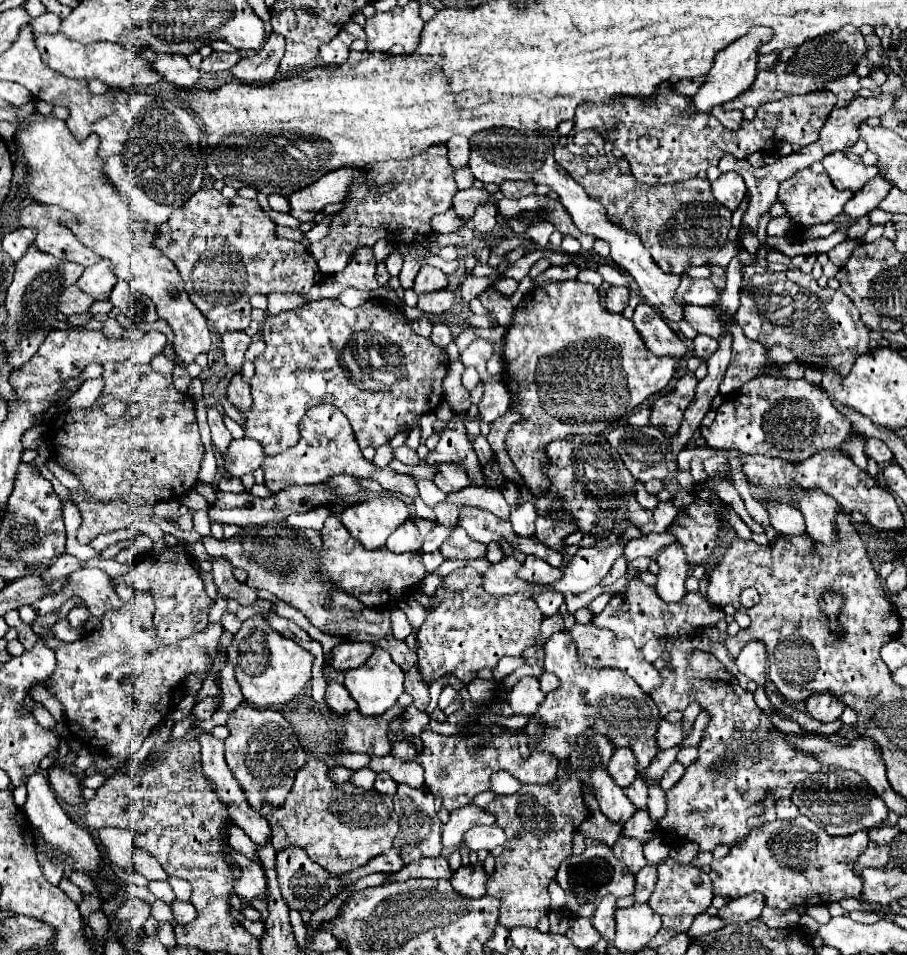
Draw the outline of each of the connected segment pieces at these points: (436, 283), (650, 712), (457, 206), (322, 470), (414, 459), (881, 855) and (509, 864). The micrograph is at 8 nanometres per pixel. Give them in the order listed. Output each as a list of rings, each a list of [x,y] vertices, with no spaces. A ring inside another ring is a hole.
[[[422,266],[420,272],[416,274],[416,280],[414,280],[414,292],[416,292],[416,294],[424,294],[424,292],[444,290],[446,284],[448,284],[446,274],[444,274],[440,268]]]
[[[566,630],[556,632],[546,640],[544,670],[554,672],[560,679],[560,686],[546,696],[532,722],[526,726],[530,738],[532,732],[536,732],[536,746],[540,750],[552,752],[558,760],[566,760],[576,744],[576,738],[584,730],[596,728],[598,732],[606,734],[618,748],[632,748],[638,760],[638,772],[642,774],[658,754],[654,734],[660,722],[660,714],[652,698],[644,694],[644,690],[640,690],[640,686],[636,686],[628,674],[620,674],[620,670],[592,670],[584,666],[578,660],[576,642],[572,642],[572,636]]]
[[[468,188],[468,190],[460,190],[460,192],[454,194],[454,198],[452,198],[452,208],[454,208],[454,212],[458,214],[458,218],[466,224],[466,222],[474,216],[476,206],[478,206],[480,202],[484,202],[484,200],[496,202],[494,196],[488,194],[484,188],[482,188],[482,190],[478,190],[478,188]]]
[[[330,404],[310,408],[306,416],[300,420],[298,444],[286,450],[284,454],[266,456],[262,468],[264,468],[264,486],[274,494],[286,488],[286,484],[318,484],[318,482],[326,482],[326,478],[334,474],[350,474],[354,478],[374,480],[392,494],[402,494],[410,498],[418,496],[418,486],[412,476],[398,474],[390,468],[378,468],[372,462],[364,460],[348,418],[336,406]]]
[[[406,446],[396,448],[396,450],[394,450],[394,458],[398,458],[402,464],[410,464],[410,466],[418,464],[418,454],[416,454],[416,450],[408,450]]]
[[[870,844],[868,850],[858,858],[856,872],[860,872],[862,868],[868,868],[868,866],[884,868],[888,864],[888,858],[890,858],[890,848],[888,846],[874,846],[874,844]]]
[[[570,770],[570,780],[560,782],[560,790],[554,792],[550,786],[536,786],[526,784],[518,794],[512,796],[498,796],[490,806],[486,806],[490,814],[496,816],[498,826],[506,832],[508,842],[504,844],[504,852],[496,858],[496,866],[492,876],[486,884],[486,894],[492,894],[500,898],[500,924],[510,930],[512,926],[526,926],[536,928],[540,918],[548,914],[550,910],[550,896],[548,896],[548,884],[554,880],[556,870],[564,858],[572,854],[572,842],[574,834],[578,832],[580,824],[586,820],[586,806],[582,800],[582,782],[578,776]]]

